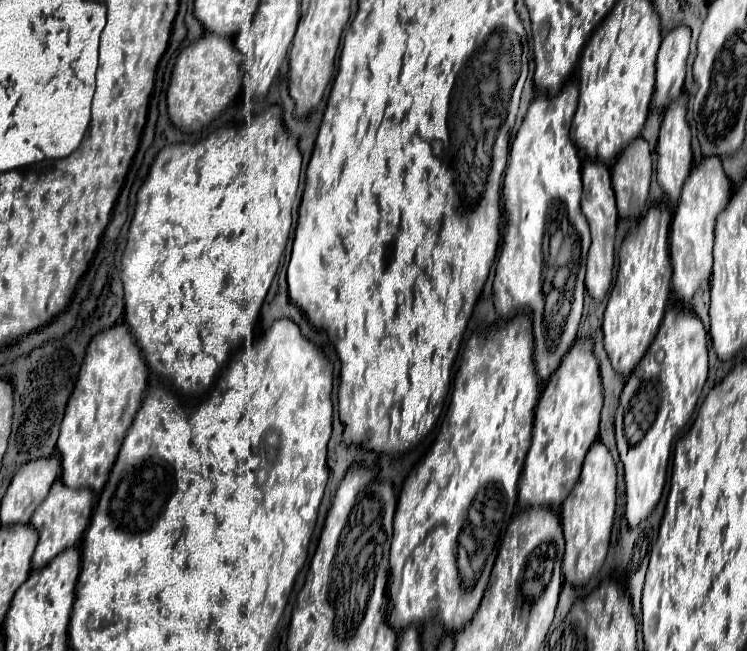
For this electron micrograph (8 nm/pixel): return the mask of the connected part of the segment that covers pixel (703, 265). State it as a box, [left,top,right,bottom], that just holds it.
[669,156,731,300]

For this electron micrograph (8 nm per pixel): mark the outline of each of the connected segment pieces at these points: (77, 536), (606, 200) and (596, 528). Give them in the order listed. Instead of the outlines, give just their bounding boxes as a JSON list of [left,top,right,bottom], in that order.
[[31,480,95,570],[581,160,617,302],[561,440,617,586]]

